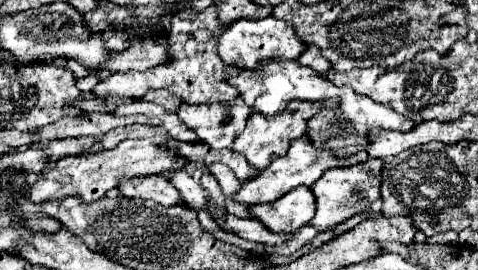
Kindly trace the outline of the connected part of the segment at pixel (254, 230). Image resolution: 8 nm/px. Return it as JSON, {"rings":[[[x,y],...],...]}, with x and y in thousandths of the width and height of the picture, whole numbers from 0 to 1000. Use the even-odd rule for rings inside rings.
{"rings":[[[471,785],[471,822],[462,837],[462,852],[471,859],[487,859],[500,881],[525,889],[525,896],[546,896],[559,911],[575,911],[575,904],[592,904],[605,889],[605,867],[563,867],[563,852],[554,852],[554,837],[546,837],[542,822],[529,822],[521,807],[496,807],[479,785]]]}

